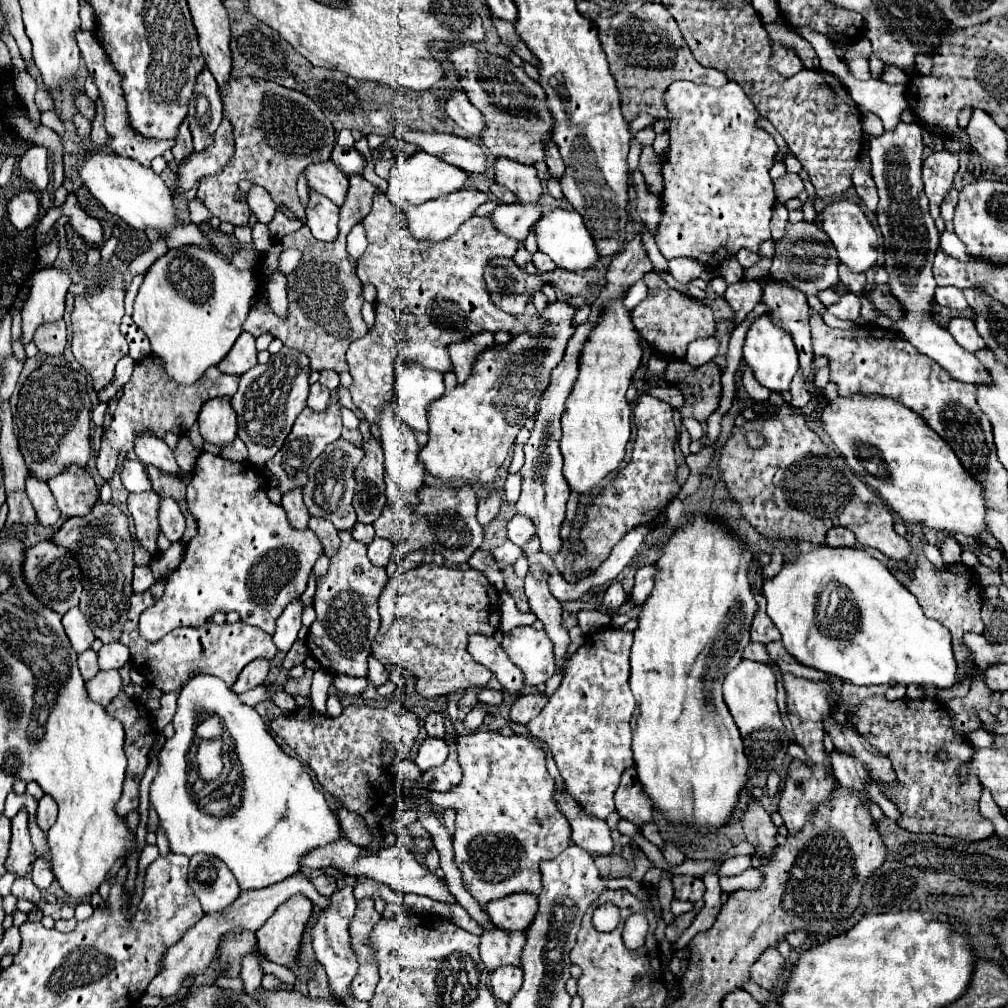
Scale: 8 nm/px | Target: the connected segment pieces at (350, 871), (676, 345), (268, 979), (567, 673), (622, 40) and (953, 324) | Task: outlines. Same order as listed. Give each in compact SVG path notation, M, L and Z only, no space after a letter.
M338 840L334 844L328 844L328 846L322 846L318 850L312 850L310 854L306 854L302 860L300 860L302 866L310 866L310 868L328 868L328 866L334 866L336 870L344 872L346 876L350 878L370 878L374 882L380 882L380 884L388 884L394 892L398 894L406 894L406 892L416 892L416 894L424 894L424 896L430 896L434 900L440 900L440 902L456 902L456 898L450 894L448 886L444 882L440 882L426 866L422 866L414 854L410 854L404 846L400 844L394 844L394 846L384 846L380 848L378 852L364 852L364 848L352 844L350 840Z
M648 272L646 276L648 296L632 310L632 322L638 334L666 360L684 360L686 346L696 340L696 336L714 336L716 320L712 310L690 296L670 288L666 280L660 278L658 272Z
M266 974L264 978L262 978L262 986L266 988L266 990L272 990L272 992L280 992L280 990L292 990L292 986L290 984L282 984L276 976L270 976L270 974Z
M604 626L592 634L586 636L586 642L568 658L564 668L564 678L556 692L550 696L544 710L532 718L526 728L536 738L542 738L548 742L552 756L556 760L556 766L566 782L568 794L578 802L578 806L584 810L584 814L606 820L608 814L616 810L614 806L614 792L620 784L620 776L624 770L632 768L632 730L630 730L630 718L634 712L634 696L628 686L630 678L630 646L632 646L632 632L624 632L620 628Z
M646 2L634 14L598 12L594 24L598 28L602 50L608 56L612 76L622 94L622 114L626 122L636 120L642 112L654 118L668 118L664 108L664 92L672 80L692 80L708 86L724 86L728 82L722 72L704 68L696 62L680 34L676 20L660 2Z
M952 318L948 324L948 332L968 352L976 352L984 348L984 340L978 336L974 322L968 318Z

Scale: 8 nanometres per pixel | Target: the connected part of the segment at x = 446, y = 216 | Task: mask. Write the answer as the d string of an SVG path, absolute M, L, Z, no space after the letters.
M462 188L460 192L452 192L452 194L444 194L444 198L434 198L428 200L420 206L412 206L410 202L396 202L396 206L400 210L404 210L406 218L408 218L408 230L412 234L412 238L416 238L416 242L442 242L446 238L450 238L460 224L464 224L470 216L474 216L474 210L484 204L488 200L488 196L476 188Z

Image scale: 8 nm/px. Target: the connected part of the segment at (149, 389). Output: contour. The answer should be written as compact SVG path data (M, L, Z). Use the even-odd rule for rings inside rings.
M146 356L146 358L138 360L132 378L124 386L124 394L118 400L116 412L112 416L112 422L102 434L100 452L96 456L96 466L98 466L100 476L104 480L108 480L112 476L112 472L116 470L118 452L126 452L130 448L134 450L134 438L138 436L136 430L140 434L148 430L150 434L154 434L158 438L164 438L164 434L168 434L168 432L184 436L184 434L188 434L188 430L196 422L202 404L212 400L212 398L224 398L224 396L232 398L236 394L238 380L240 380L238 376L224 374L218 368L208 368L200 382L196 382L192 386L178 386L176 382L172 382L166 376L160 358Z

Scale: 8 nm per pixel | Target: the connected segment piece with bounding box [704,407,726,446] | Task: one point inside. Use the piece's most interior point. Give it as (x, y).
(713, 424)

